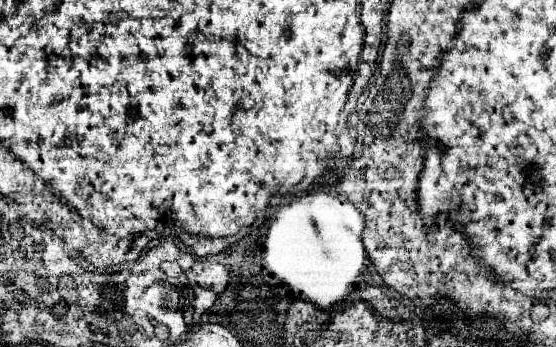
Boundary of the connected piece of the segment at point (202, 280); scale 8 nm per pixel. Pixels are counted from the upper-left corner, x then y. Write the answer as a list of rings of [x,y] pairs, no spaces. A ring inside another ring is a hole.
[[[196,259],[192,265],[194,273],[196,273],[196,283],[202,287],[208,287],[216,293],[222,293],[228,285],[230,273],[224,265],[216,263],[216,261],[208,261],[208,259]]]

